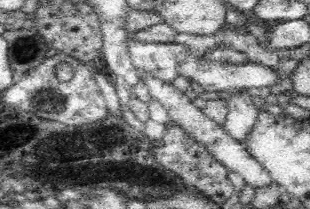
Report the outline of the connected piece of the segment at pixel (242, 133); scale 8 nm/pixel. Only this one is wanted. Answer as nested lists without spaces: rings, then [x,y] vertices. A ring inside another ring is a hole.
[[[233,89],[230,97],[226,99],[229,106],[224,129],[229,136],[245,145],[247,134],[253,130],[257,123],[259,111],[249,96],[251,89]]]

